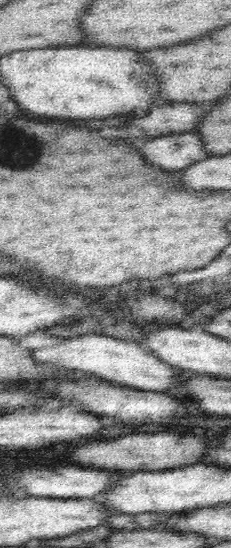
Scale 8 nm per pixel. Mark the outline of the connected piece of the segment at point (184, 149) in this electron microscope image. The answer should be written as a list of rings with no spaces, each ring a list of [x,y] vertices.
[[[180,134],[180,136],[164,136],[150,140],[142,146],[142,154],[152,166],[166,170],[184,170],[204,158],[208,152],[196,134]]]

